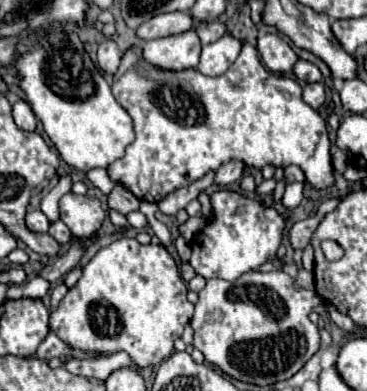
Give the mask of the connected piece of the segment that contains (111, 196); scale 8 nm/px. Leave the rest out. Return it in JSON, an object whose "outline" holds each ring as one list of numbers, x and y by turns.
{"outline":[[115,184,115,188,107,194,107,204,109,204,111,210,117,210,121,214,139,210,139,200,127,188,123,188,121,184]]}

